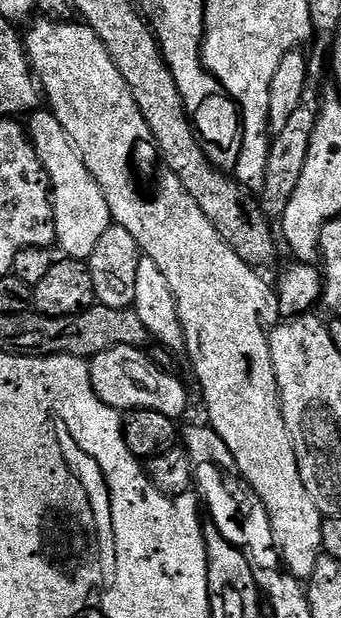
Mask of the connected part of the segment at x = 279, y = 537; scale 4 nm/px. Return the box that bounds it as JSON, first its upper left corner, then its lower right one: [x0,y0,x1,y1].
[25,19,324,583]

